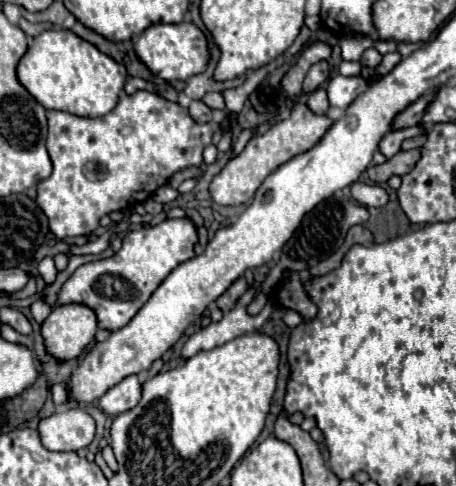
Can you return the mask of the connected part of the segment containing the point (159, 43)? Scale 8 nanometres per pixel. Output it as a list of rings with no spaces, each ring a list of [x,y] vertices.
[[[192,22],[180,24],[154,24],[146,28],[134,44],[136,56],[148,66],[148,70],[164,80],[188,80],[194,74],[206,70],[208,64],[208,46],[206,36]]]

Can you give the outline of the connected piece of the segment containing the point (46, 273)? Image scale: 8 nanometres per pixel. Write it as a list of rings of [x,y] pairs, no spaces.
[[[52,256],[42,258],[42,260],[38,262],[38,270],[40,270],[40,276],[44,278],[46,284],[52,284],[52,282],[56,280],[58,270],[56,270],[56,266],[54,266],[54,258],[52,258]]]

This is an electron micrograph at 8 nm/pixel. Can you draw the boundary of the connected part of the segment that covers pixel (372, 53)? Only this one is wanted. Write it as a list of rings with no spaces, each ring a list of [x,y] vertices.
[[[368,48],[368,50],[362,54],[360,64],[362,64],[362,62],[364,62],[364,66],[368,66],[368,68],[378,68],[380,62],[382,62],[382,54],[380,54],[376,48]]]

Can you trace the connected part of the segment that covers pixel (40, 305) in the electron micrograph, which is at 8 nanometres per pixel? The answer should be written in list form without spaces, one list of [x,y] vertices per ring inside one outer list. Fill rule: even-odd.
[[[44,296],[38,298],[38,300],[30,306],[30,310],[32,310],[32,316],[34,316],[34,320],[36,320],[38,324],[42,324],[42,322],[46,320],[46,316],[50,314],[50,306],[46,304],[46,298],[44,298]]]

